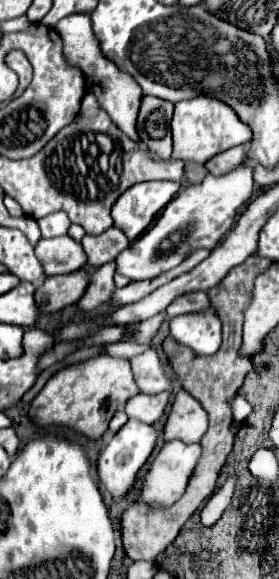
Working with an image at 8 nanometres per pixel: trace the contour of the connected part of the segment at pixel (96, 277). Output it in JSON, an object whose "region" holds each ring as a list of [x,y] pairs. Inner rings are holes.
{"region":[[[113,261],[113,263],[107,263],[105,267],[99,267],[99,269],[91,275],[89,287],[87,287],[83,299],[77,303],[77,307],[83,309],[83,311],[93,311],[95,305],[105,303],[105,301],[111,297],[113,289],[115,289],[113,275],[115,275],[115,261]]]}

